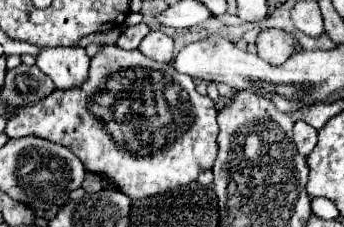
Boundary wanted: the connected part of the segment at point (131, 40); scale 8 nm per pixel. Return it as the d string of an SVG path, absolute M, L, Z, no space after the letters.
M136 24L136 26L128 28L128 30L124 30L124 32L120 34L120 40L116 42L116 46L124 48L124 50L134 50L134 48L138 48L140 40L144 38L144 34L146 34L148 30L150 30L148 24Z

